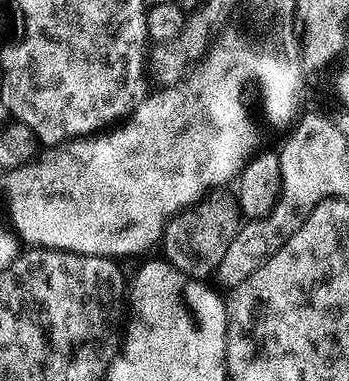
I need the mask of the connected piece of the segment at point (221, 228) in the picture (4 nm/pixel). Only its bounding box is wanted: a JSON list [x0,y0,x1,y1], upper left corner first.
[160,194,240,280]

